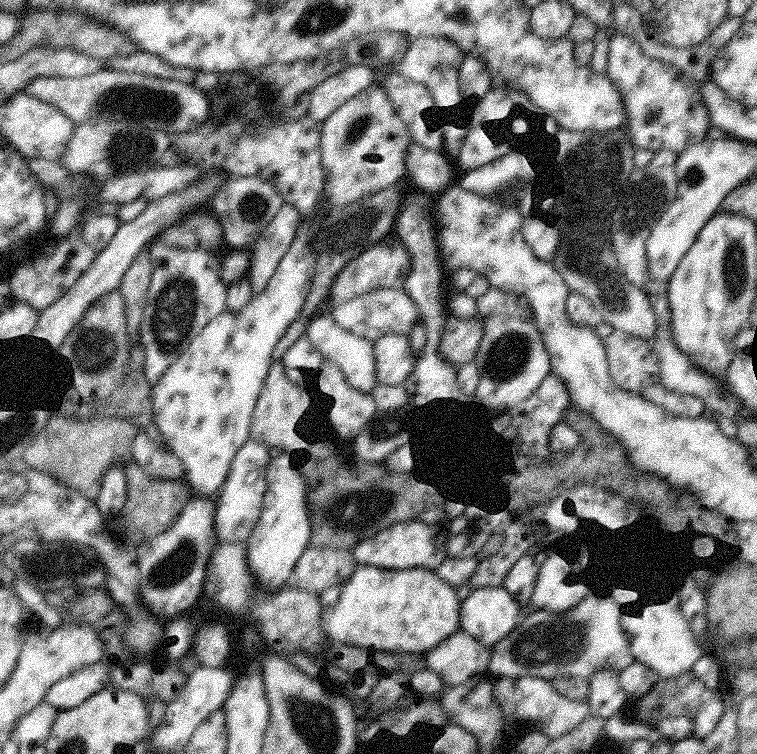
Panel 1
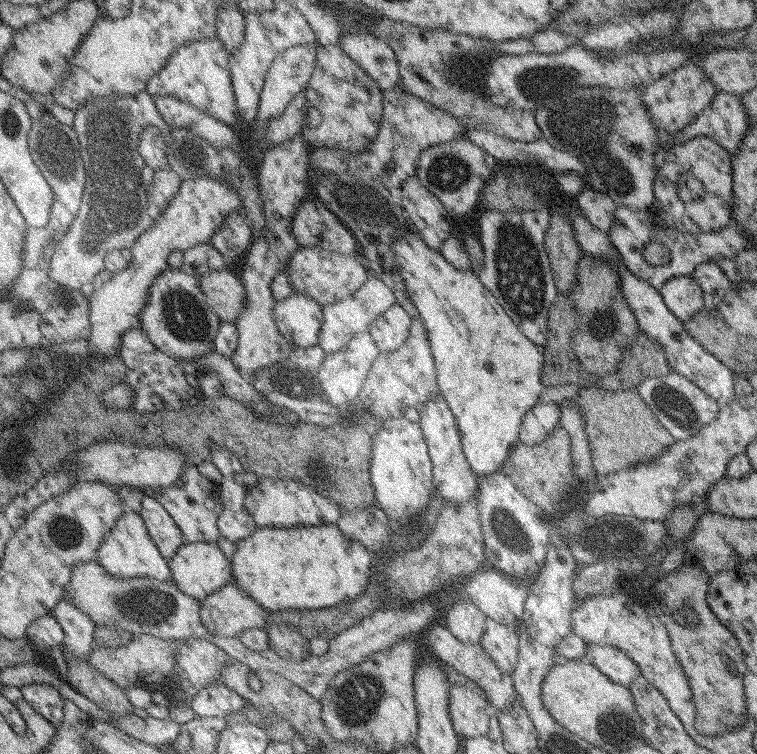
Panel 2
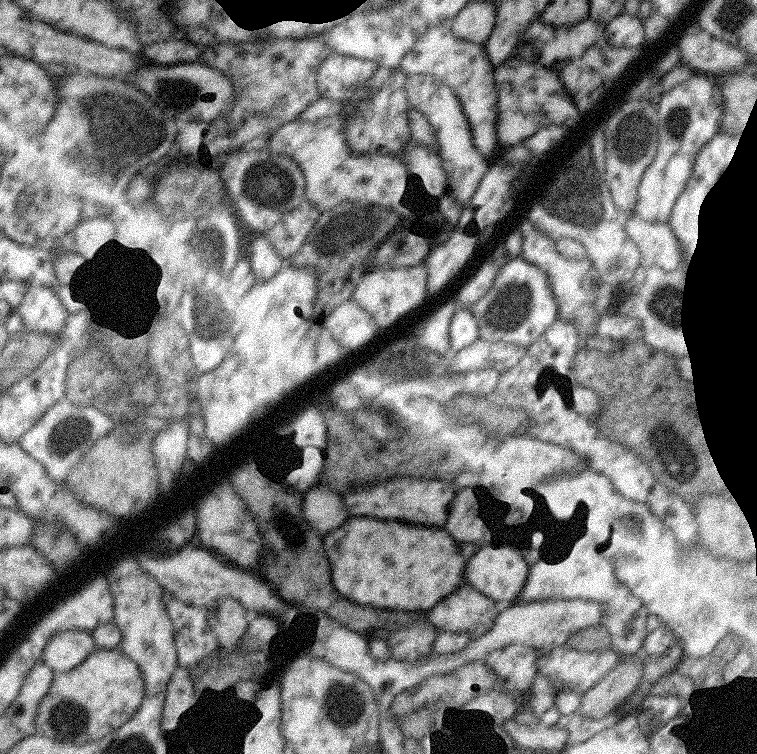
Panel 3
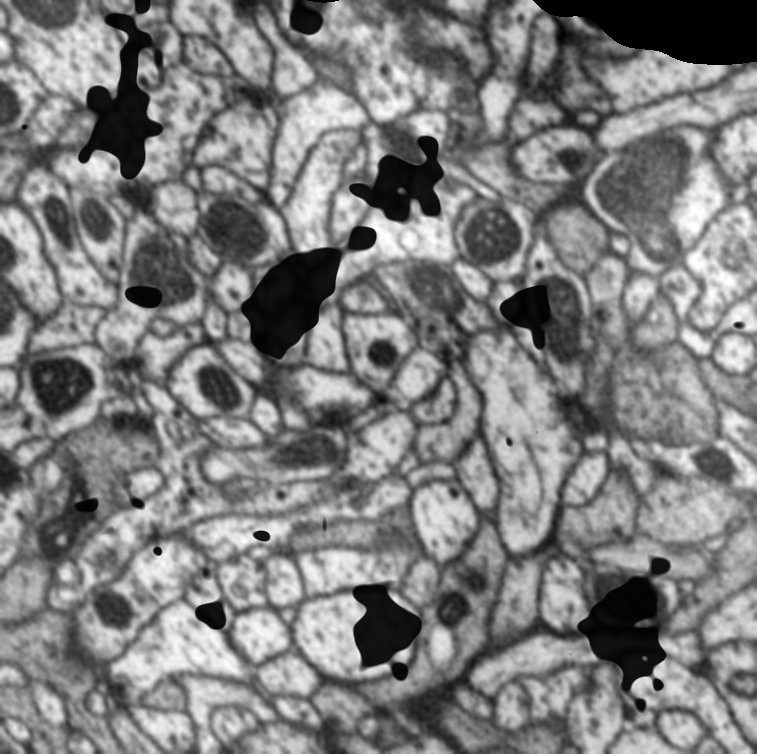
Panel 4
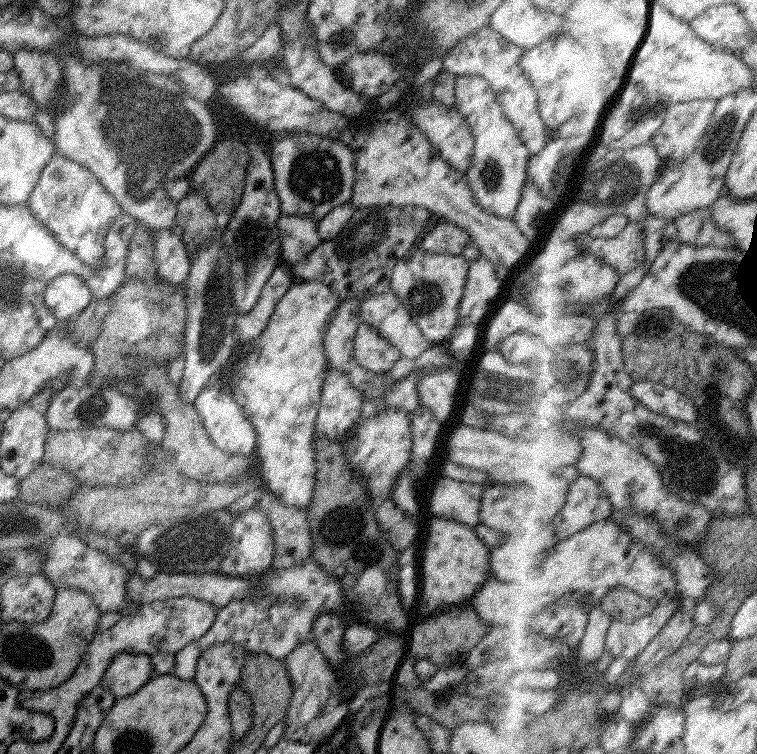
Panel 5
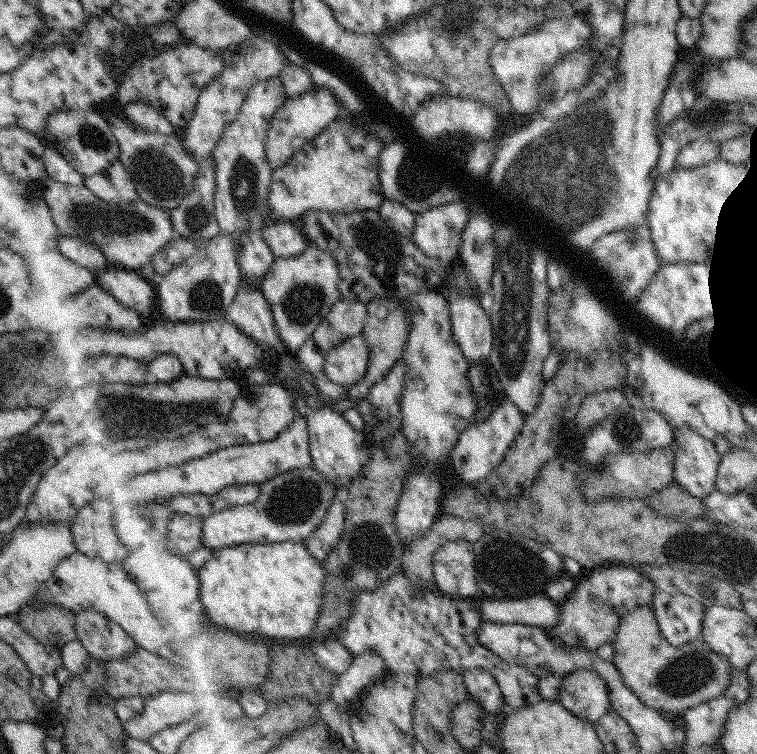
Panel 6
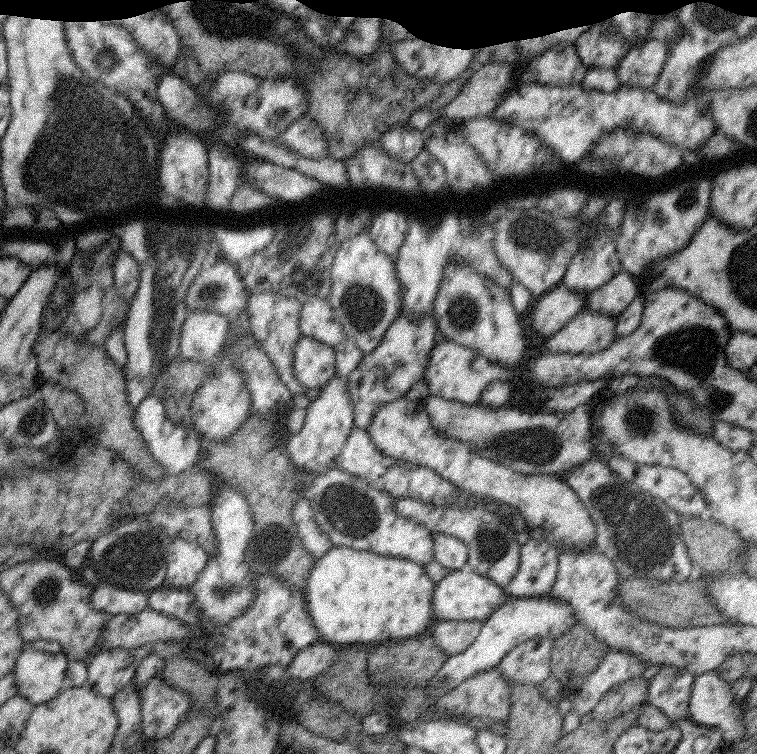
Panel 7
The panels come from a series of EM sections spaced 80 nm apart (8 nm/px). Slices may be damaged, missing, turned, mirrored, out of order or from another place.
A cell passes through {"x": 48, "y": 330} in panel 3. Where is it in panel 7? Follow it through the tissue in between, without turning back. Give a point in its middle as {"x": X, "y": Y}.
{"x": 7, "y": 277}

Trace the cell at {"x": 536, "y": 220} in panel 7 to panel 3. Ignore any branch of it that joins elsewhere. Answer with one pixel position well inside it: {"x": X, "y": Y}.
{"x": 574, "y": 202}

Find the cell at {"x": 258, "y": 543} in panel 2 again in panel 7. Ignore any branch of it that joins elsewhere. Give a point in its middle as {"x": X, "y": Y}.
{"x": 357, "y": 598}

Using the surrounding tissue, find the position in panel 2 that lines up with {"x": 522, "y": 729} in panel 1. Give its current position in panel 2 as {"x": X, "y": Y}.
{"x": 157, "y": 686}

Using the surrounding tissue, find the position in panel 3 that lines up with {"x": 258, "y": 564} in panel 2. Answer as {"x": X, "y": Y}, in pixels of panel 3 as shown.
{"x": 443, "y": 568}

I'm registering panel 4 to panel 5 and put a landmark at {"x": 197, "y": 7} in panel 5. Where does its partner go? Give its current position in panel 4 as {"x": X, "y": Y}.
{"x": 601, "y": 63}

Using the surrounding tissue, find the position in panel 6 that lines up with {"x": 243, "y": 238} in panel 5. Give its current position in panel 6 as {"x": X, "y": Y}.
{"x": 494, "y": 235}

